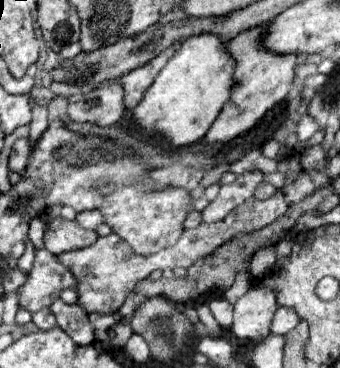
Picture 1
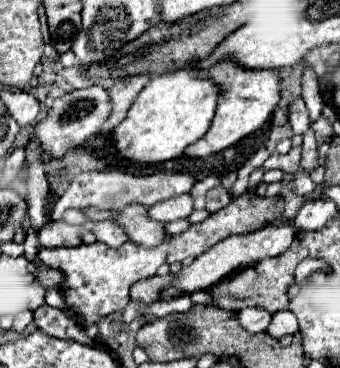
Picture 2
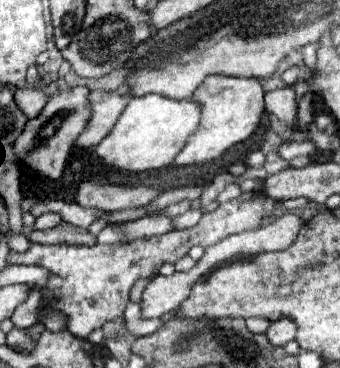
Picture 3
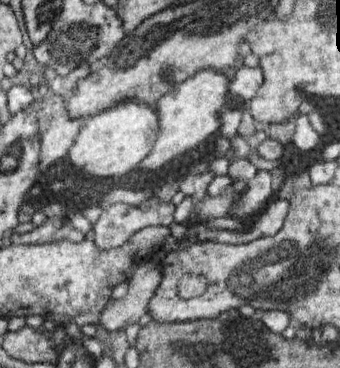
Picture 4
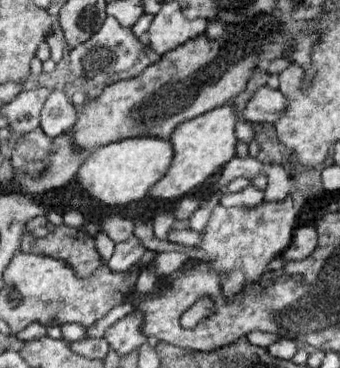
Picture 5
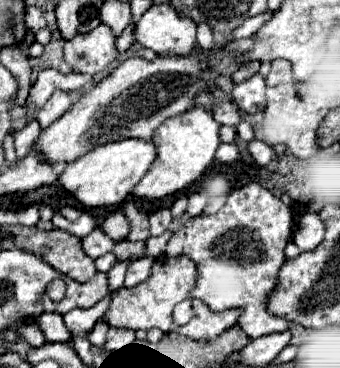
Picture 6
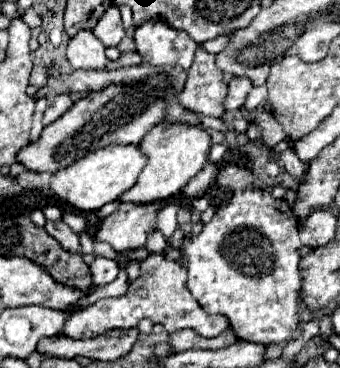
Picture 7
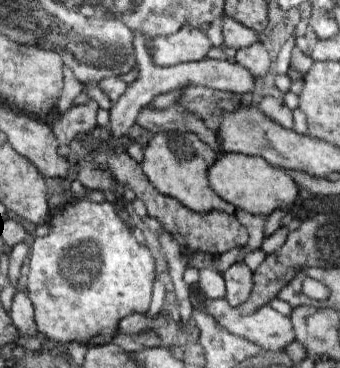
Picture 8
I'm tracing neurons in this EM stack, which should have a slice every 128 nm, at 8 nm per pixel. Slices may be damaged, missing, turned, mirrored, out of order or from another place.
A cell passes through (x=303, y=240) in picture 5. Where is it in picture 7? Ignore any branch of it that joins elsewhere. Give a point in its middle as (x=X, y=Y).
(x=319, y=228)

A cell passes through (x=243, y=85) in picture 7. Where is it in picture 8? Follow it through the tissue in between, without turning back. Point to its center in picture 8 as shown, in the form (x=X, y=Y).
(x=112, y=87)

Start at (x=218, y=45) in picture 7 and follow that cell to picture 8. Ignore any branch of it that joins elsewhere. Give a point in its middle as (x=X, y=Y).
(x=220, y=75)

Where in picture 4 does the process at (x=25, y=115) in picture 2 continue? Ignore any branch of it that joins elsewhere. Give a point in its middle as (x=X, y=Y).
(x=19, y=98)

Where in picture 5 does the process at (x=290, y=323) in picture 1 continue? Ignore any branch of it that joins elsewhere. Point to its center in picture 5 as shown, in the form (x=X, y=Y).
(x=284, y=349)

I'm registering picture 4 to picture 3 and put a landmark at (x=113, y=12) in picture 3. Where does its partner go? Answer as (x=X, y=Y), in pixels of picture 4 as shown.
(x=84, y=7)

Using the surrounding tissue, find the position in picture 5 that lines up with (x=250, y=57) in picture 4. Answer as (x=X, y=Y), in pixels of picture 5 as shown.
(x=281, y=83)

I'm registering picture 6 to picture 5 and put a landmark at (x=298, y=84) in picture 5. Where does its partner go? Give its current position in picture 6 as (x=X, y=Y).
(x=292, y=75)

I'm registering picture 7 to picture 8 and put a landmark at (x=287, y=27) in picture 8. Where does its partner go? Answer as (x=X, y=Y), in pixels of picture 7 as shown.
(x=52, y=27)

